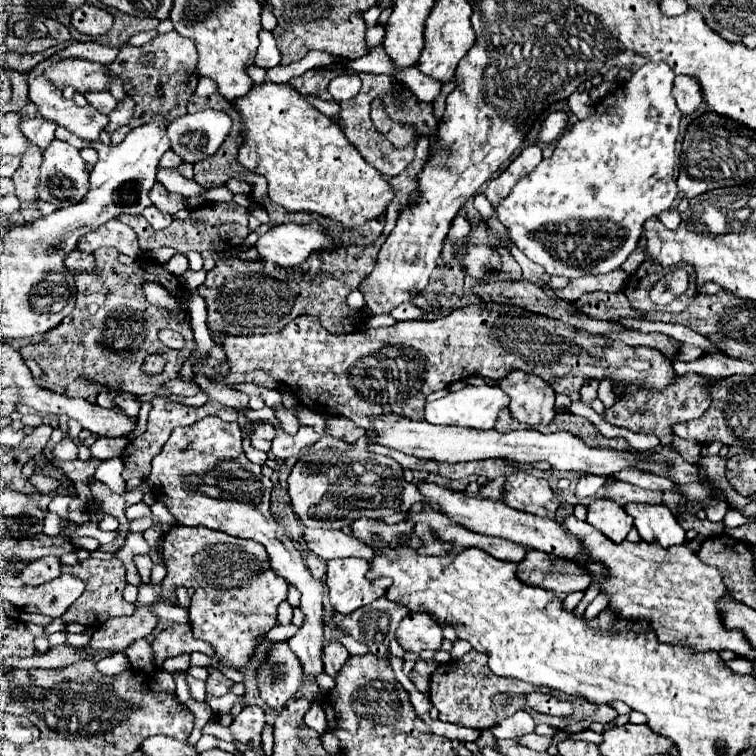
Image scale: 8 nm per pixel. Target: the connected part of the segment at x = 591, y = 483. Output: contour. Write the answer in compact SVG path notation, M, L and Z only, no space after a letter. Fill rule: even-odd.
M592 474L582 476L582 478L578 480L578 484L576 484L576 498L582 500L582 498L594 496L604 482L606 482L606 478L602 478L602 476L592 476Z

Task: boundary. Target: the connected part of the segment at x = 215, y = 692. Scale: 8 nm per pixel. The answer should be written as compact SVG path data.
M208 666L208 678L206 678L206 684L208 684L208 694L210 696L222 696L222 694L228 694L230 688L232 688L232 680L228 680L222 672L218 672L216 668Z

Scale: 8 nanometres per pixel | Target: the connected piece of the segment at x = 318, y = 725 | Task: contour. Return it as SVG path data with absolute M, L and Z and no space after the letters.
M314 702L310 706L310 710L304 716L304 724L310 726L310 728L314 728L320 734L326 732L326 716L324 716L324 708L320 706L320 702Z

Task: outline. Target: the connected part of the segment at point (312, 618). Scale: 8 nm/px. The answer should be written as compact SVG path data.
M208 416L192 426L180 426L172 432L172 436L168 438L168 442L164 444L162 452L152 460L152 472L150 472L150 482L154 484L152 494L156 500L164 502L168 512L176 518L176 522L184 524L184 526L206 526L206 528L214 528L214 530L222 530L228 532L232 536L240 536L240 538L252 538L260 544L266 546L268 556L270 556L270 566L274 572L278 572L278 576L286 578L288 582L292 582L300 592L302 592L302 602L300 608L306 614L306 622L300 628L300 632L290 638L290 650L298 656L304 674L314 682L320 674L324 674L324 638L322 638L322 584L320 580L312 578L312 574L308 572L308 568L304 566L300 552L294 548L294 544L288 540L286 532L276 524L276 520L270 514L270 492L272 492L272 482L270 478L262 476L260 466L252 464L242 448L244 442L244 432L238 426L238 422L224 422L216 416Z

